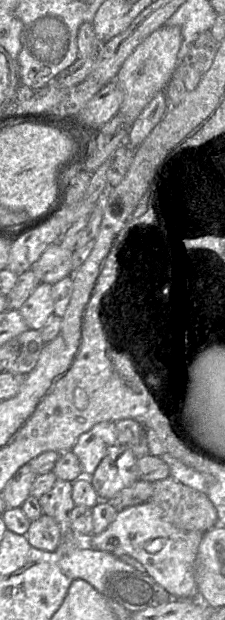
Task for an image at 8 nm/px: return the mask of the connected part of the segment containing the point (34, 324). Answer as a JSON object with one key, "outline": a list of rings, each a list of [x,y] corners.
{"outline":[[[40,283],[19,308],[19,312],[29,329],[41,330],[53,314],[52,285]]]}

